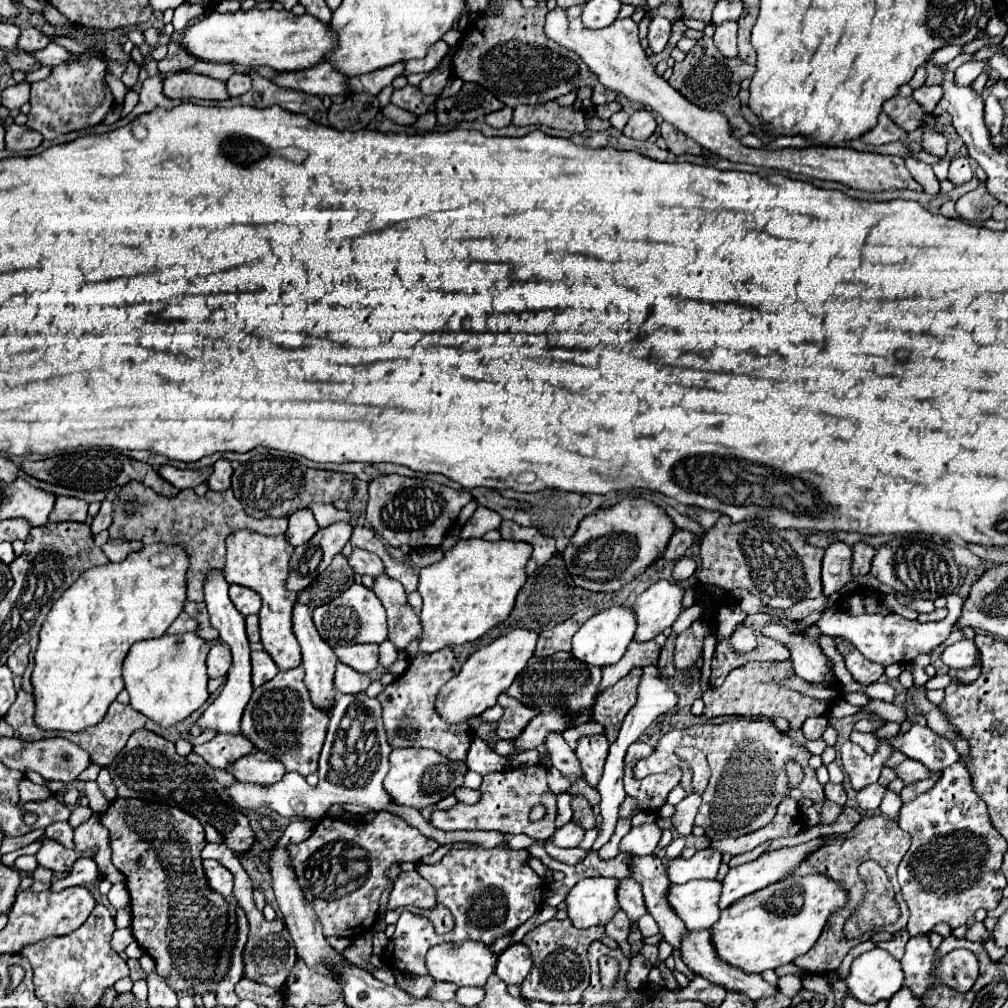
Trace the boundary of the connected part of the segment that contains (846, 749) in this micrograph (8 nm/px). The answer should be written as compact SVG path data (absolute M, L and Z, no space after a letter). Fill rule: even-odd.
M846 741L840 749L840 755L842 755L842 769L848 773L852 787L860 791L878 781L882 765L892 755L892 749L888 747L888 743L882 743L880 749L870 757L856 743Z

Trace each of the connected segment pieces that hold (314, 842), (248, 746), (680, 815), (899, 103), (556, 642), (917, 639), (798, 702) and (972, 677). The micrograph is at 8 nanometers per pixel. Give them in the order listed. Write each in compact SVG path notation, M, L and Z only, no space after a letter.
M380 811L380 813L376 813L374 821L370 821L370 823L360 821L358 825L346 823L344 819L338 819L338 817L324 817L316 825L310 839L302 841L300 845L290 845L288 853L294 861L302 893L312 903L312 907L324 927L324 937L330 937L330 935L358 937L362 933L368 933L376 921L380 895L388 887L386 869L396 861L418 863L420 857L434 853L436 847L438 847L438 843L434 839L422 835L416 827L408 825L402 817L392 815L388 811Z
M216 735L212 741L194 747L194 753L198 753L206 763L210 763L214 769L226 771L236 759L246 757L254 753L256 747L252 747L252 741L244 735Z
M690 793L684 801L680 801L676 805L676 813L672 817L672 823L674 823L674 829L688 837L692 833L692 827L694 827L694 817L698 813L698 793Z
M892 97L884 103L884 113L904 131L914 131L924 121L926 111L912 97Z
M584 609L576 615L572 615L570 619L566 619L564 623L552 627L552 629L544 629L538 637L536 643L536 653L538 657L550 657L558 651L570 651L572 649L572 637L574 633L594 615L594 609Z
M956 593L948 595L946 599L948 599L948 617L938 621L938 623L908 621L902 615L896 615L896 613L892 613L892 615L878 615L878 613L868 615L868 613L864 613L864 615L852 617L852 615L846 615L844 611L840 611L840 609L826 609L814 625L818 625L818 629L824 635L848 639L870 661L876 661L876 663L882 663L882 665L892 665L892 663L908 665L920 653L930 653L934 647L944 643L948 639L948 635L952 633L958 617L960 617L964 599Z
M784 661L784 663L748 663L744 667L734 669L726 681L722 683L722 687L716 689L708 689L704 693L704 713L702 717L712 719L712 717L720 717L720 715L740 715L740 717L784 717L792 723L792 727L800 729L804 725L806 719L810 717L820 717L826 715L828 709L832 707L830 701L818 701L818 699L810 699L804 697L796 691L790 691L786 687L774 685L770 683L772 679L786 679L792 677L792 663Z
M979 653L978 662L974 667L971 667L966 670L950 669L948 672L948 675L950 675L950 677L960 679L961 681L964 681L965 683L970 683L975 681L979 677L981 673L981 668L982 668L982 660L981 660L981 655Z

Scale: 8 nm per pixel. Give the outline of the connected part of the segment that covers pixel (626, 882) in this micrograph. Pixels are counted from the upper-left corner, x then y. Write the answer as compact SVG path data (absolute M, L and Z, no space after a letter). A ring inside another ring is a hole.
M620 879L616 897L620 899L620 909L630 917L630 921L638 921L646 913L642 889L634 879Z

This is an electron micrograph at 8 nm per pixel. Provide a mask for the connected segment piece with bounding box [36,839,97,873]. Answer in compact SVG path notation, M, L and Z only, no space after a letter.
M48 839L48 841L44 841L44 845L38 851L36 859L38 859L38 863L42 867L48 867L48 869L52 869L56 873L68 873L76 859L80 859L80 857L93 857L96 851L96 849L88 849L82 853L77 853L72 849L62 847L58 841L50 841Z

